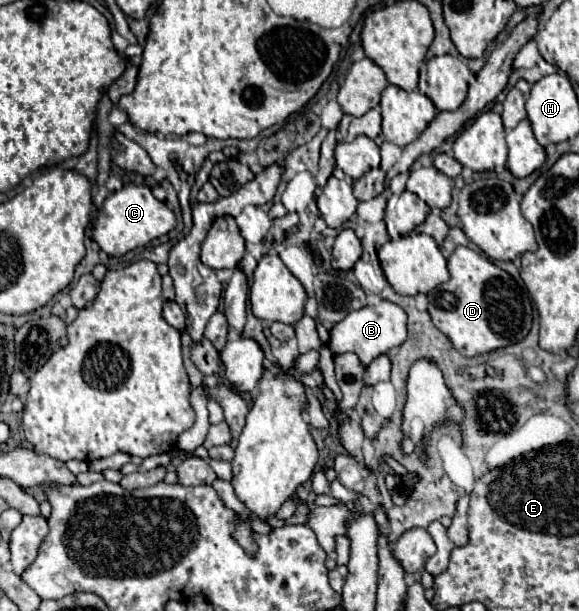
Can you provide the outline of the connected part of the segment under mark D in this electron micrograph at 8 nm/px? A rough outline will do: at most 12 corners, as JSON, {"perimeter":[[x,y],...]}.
{"perimeter":[[459,246],[429,316],[459,354],[521,342],[527,292]]}

